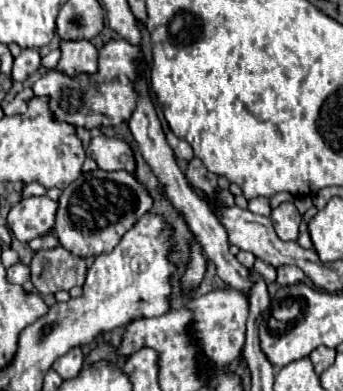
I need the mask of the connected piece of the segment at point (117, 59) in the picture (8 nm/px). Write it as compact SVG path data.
M123 38L107 42L99 50L99 70L97 74L75 74L67 76L61 70L49 70L35 84L35 96L45 96L49 110L55 120L67 122L75 128L101 128L101 126L119 126L127 122L135 110L135 58L141 54L139 46L131 46Z

